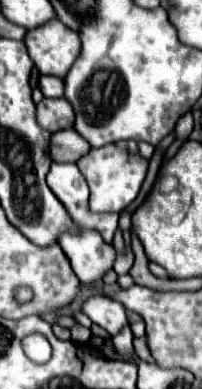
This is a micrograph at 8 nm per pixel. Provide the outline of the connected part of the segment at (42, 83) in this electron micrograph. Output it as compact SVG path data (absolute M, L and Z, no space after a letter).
M43 75L39 79L39 87L41 87L45 97L63 97L63 93L65 93L63 79L53 77L53 75Z

